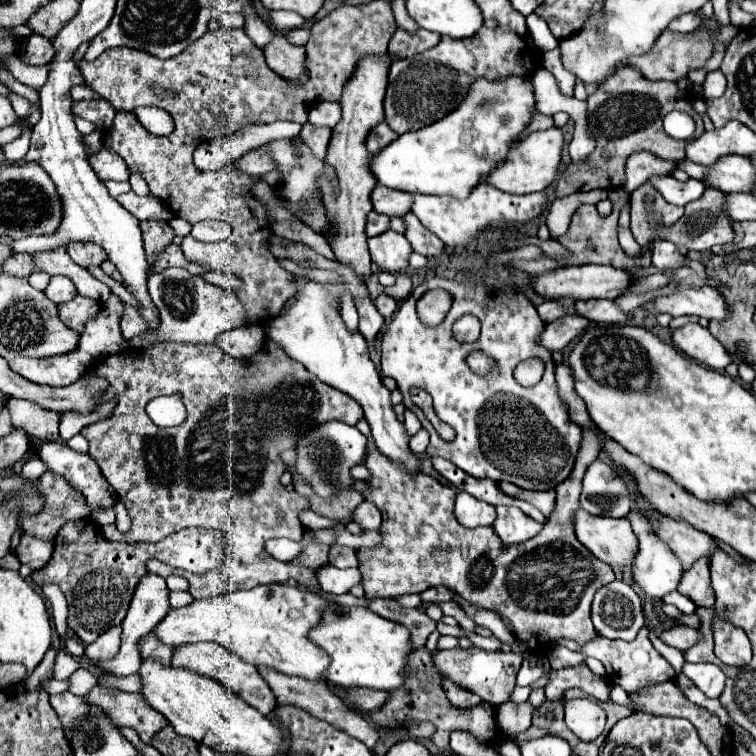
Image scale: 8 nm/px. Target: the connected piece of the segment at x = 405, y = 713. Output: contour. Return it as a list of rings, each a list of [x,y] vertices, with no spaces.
[[[428,649],[412,651],[408,655],[408,667],[412,671],[406,675],[406,681],[398,689],[390,691],[390,697],[382,709],[376,709],[370,713],[370,717],[374,719],[376,725],[388,729],[388,727],[394,727],[394,725],[398,725],[402,721],[410,721],[410,719],[430,721],[436,725],[436,733],[432,735],[432,741],[440,751],[448,749],[448,737],[450,737],[450,731],[454,731],[454,729],[470,731],[482,743],[490,743],[490,739],[494,739],[496,721],[494,721],[494,715],[490,715],[490,711],[486,711],[486,707],[480,707],[478,711],[472,711],[470,715],[462,715],[462,711],[454,711],[454,707],[450,707],[450,701],[446,699],[444,689],[438,683],[438,671],[434,671]]]

